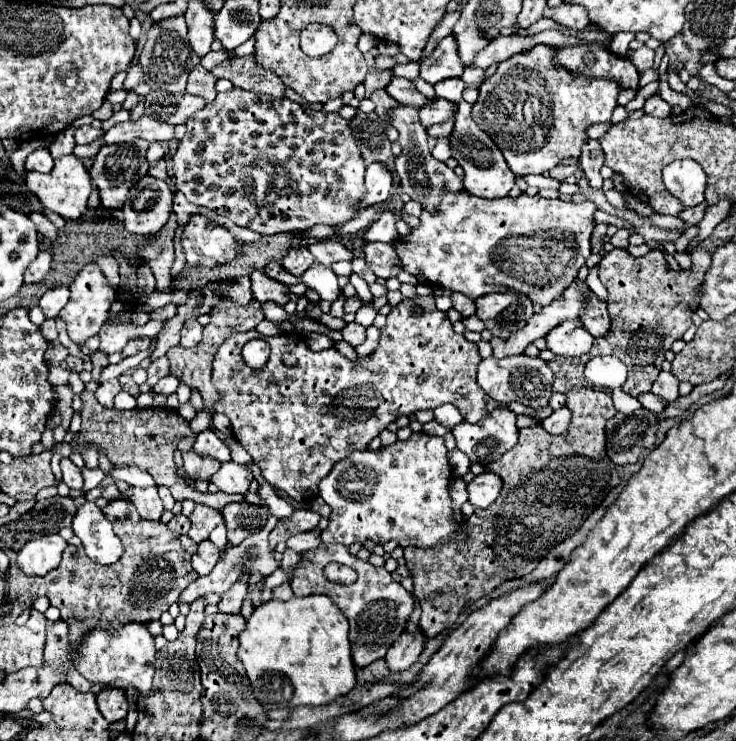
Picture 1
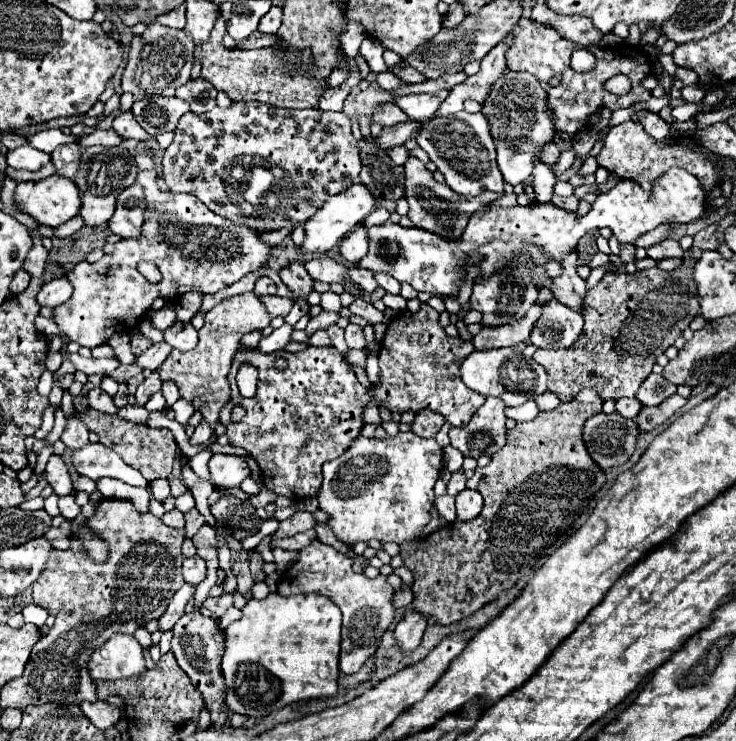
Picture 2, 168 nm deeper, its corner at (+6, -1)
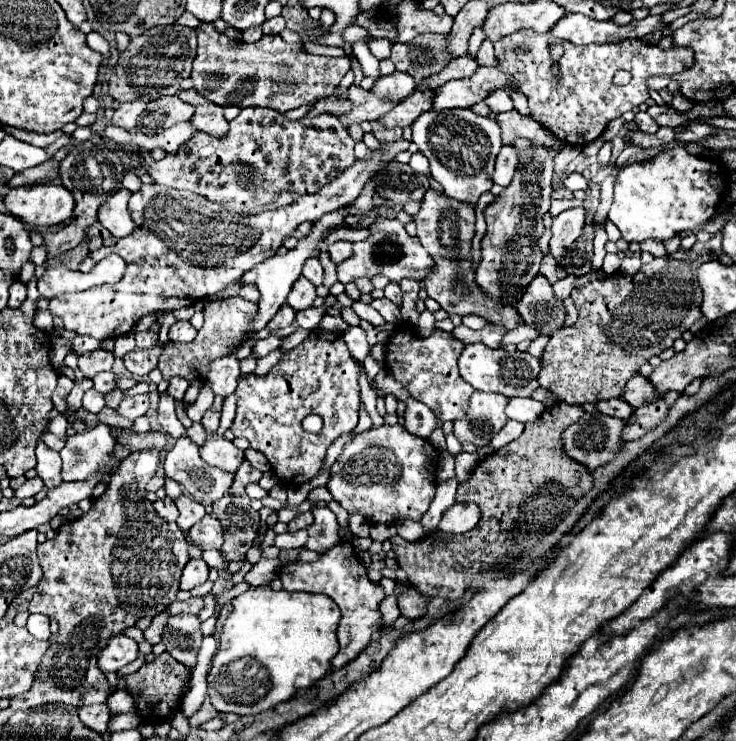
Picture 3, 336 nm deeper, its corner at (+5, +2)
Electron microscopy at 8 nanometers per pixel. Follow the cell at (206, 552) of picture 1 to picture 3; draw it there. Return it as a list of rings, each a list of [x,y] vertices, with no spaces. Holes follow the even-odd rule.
[[[190,559],[180,579],[180,589],[190,591],[208,579],[208,565],[202,559]]]

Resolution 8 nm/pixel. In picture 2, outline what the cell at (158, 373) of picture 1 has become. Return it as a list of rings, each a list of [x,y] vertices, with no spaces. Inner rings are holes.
[[[153,370],[153,372],[137,386],[137,392],[135,392],[135,404],[143,406],[143,404],[149,400],[151,394],[159,392],[159,388],[161,388],[161,378],[159,378],[157,370]]]

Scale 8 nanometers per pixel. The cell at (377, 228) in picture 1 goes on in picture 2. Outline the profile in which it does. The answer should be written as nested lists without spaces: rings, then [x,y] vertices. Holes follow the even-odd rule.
[[[359,224],[359,228],[355,228],[353,232],[349,232],[349,236],[343,238],[339,252],[345,260],[349,262],[359,262],[361,258],[365,258],[369,248],[369,236],[367,236],[367,226]]]

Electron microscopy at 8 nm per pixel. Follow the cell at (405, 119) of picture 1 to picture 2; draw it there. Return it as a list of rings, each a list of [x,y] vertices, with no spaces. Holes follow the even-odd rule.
[[[409,156],[409,160],[405,162],[405,200],[409,202],[409,218],[411,218],[413,226],[437,232],[445,238],[461,236],[461,232],[465,230],[465,224],[473,212],[481,210],[487,202],[493,202],[503,195],[505,195],[504,192],[483,192],[479,196],[461,196],[461,194],[453,192],[447,184],[437,182],[433,178],[433,172],[429,172],[419,158]]]

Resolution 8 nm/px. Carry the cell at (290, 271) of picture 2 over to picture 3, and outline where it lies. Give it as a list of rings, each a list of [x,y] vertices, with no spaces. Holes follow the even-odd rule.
[[[300,277],[294,285],[292,291],[288,293],[286,303],[294,309],[294,311],[302,311],[306,307],[312,307],[316,299],[316,287],[310,285],[310,281],[306,281],[304,277]]]

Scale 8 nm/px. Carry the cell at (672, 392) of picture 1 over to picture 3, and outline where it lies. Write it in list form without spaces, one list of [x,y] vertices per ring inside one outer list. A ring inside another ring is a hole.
[[[636,375],[632,377],[624,389],[622,389],[622,399],[626,403],[630,403],[632,407],[638,407],[638,405],[644,405],[644,403],[650,403],[650,401],[656,401],[658,395],[654,393],[654,389],[650,389],[650,381],[646,381],[646,377],[642,375]]]

